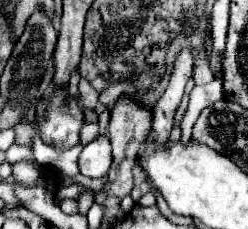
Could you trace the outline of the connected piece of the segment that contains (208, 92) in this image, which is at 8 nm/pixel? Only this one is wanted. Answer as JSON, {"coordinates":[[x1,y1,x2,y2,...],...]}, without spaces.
{"coordinates":[[213,80,205,86,195,86,191,96,189,96,189,108,181,120,181,128,183,128,183,134,181,134,181,142,187,144,191,140,191,128,197,120,197,116,201,114,203,108,211,106,215,100,219,100,223,96,223,84,219,80]]}

